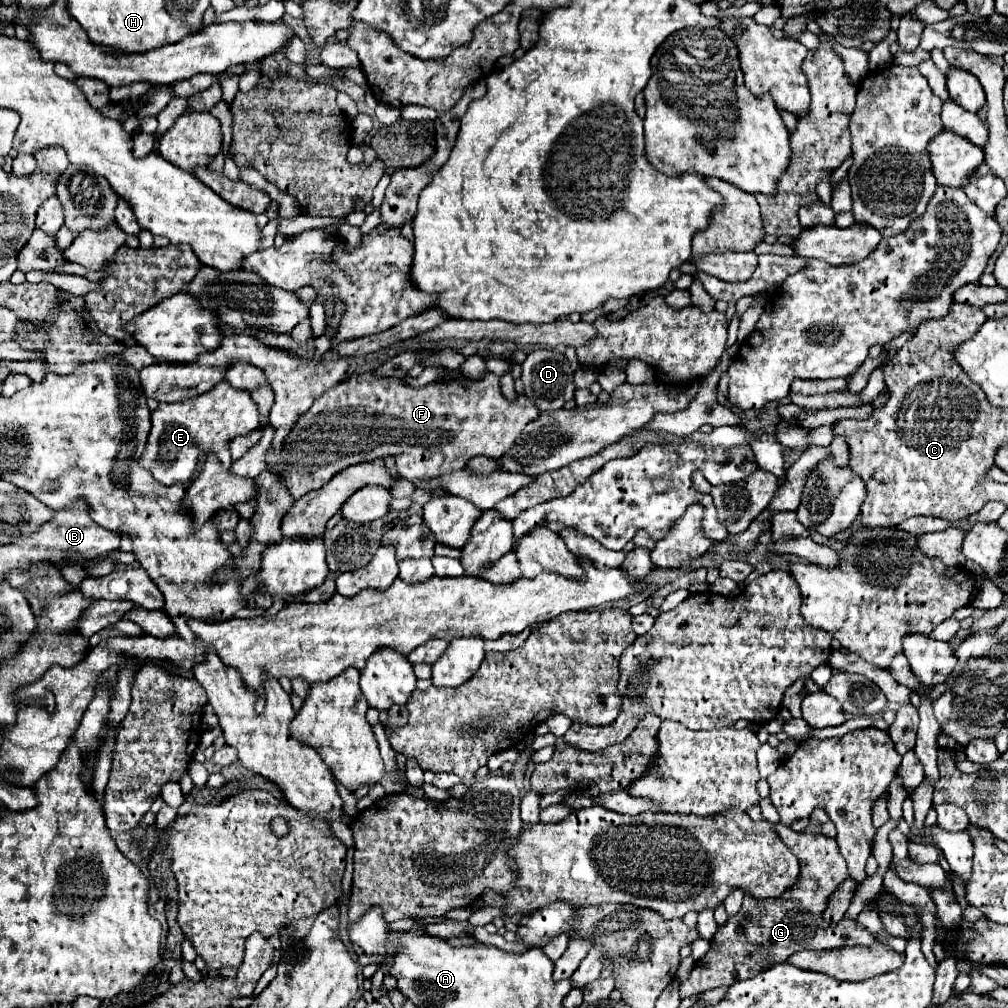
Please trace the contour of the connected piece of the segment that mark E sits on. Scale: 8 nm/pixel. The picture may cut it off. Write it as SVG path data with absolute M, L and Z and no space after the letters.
M221 381L195 399L159 403L157 411L151 413L151 421L153 427L147 437L145 455L141 455L141 467L145 467L159 483L173 485L191 481L201 457L211 453L225 469L229 469L231 439L249 435L253 429L259 429L259 411L247 391L237 391L227 381Z

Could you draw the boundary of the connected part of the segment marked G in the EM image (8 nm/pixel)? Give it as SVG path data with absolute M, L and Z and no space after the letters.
M809 819L805 831L795 833L791 827L777 823L777 833L781 841L797 855L801 863L799 881L777 899L763 899L757 901L745 895L743 905L737 915L729 917L723 927L711 939L711 949L703 959L699 959L691 971L691 977L681 983L681 999L705 993L709 989L721 985L733 985L743 979L751 979L759 971L765 971L777 963L789 959L789 955L811 949L837 949L847 945L871 945L875 943L873 935L859 927L857 921L839 921L837 925L823 925L823 911L827 899L835 891L835 887L845 881L849 875L845 859L837 847L835 839L829 839L821 833L821 823Z

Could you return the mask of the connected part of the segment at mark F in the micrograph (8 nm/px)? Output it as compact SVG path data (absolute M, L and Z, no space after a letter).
M371 373L353 375L341 381L337 387L325 391L325 395L321 395L313 407L301 415L301 419L297 419L285 437L285 447L281 447L281 451L269 449L265 463L271 471L283 477L291 499L299 499L309 491L321 489L333 475L355 463L391 457L397 465L399 477L417 485L453 471L461 471L465 469L467 461L477 455L497 459L509 451L523 427L539 417L539 409L525 395L519 395L515 401L507 401L499 389L499 377L493 373L481 381L473 381L473 385L477 389L475 393L471 393L467 387L463 389L459 379L447 383L429 383L421 389L415 389L401 383L397 377L379 379Z

